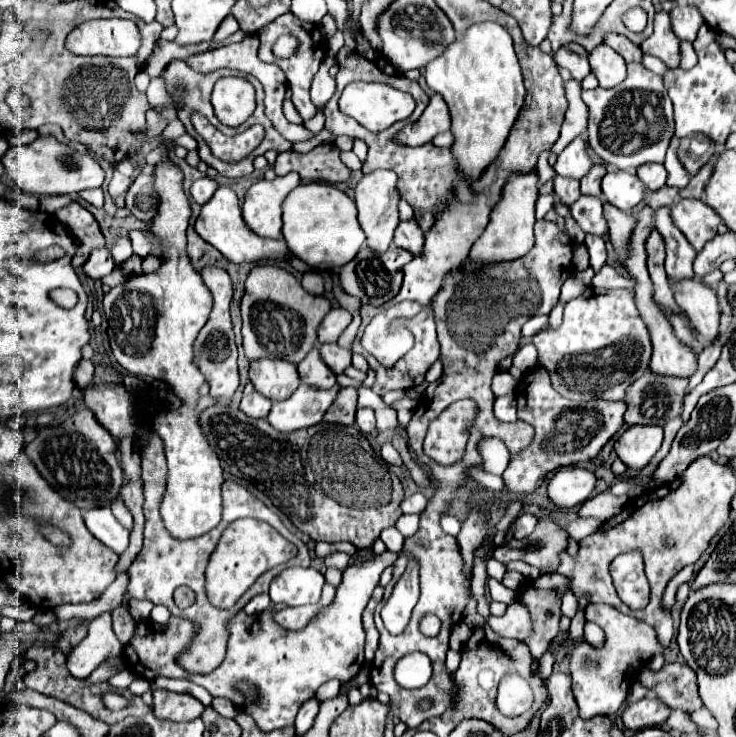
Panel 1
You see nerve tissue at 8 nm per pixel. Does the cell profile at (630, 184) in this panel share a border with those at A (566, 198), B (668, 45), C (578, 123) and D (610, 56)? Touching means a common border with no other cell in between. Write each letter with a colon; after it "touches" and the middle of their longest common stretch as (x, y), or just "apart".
A: apart
B: apart
C: apart
D: apart

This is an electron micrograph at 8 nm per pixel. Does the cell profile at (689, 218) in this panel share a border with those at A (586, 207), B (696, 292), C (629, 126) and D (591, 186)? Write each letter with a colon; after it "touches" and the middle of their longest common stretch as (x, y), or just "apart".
A: apart
B: apart
C: apart
D: apart

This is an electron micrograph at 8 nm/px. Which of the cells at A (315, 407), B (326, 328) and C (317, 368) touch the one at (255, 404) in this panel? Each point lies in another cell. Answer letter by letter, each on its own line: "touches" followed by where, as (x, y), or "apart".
A: touches (269, 410)
B: apart
C: apart

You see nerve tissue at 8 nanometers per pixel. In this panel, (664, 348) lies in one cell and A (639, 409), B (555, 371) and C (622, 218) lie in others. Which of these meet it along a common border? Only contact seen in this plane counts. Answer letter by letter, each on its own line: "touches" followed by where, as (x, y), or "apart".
A: touches (668, 375)
B: touches (646, 328)
C: touches (630, 238)

